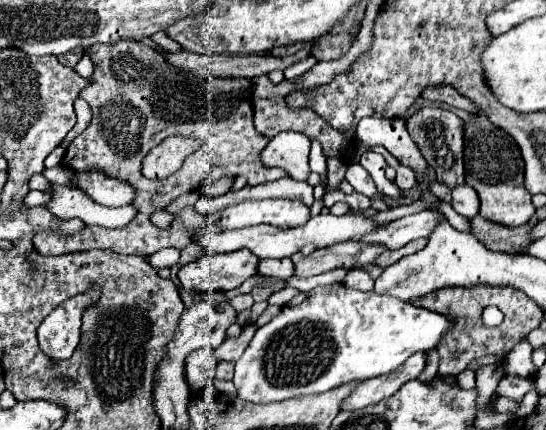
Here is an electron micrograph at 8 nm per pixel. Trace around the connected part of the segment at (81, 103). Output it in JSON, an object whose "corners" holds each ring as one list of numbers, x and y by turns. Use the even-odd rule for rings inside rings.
{"corners":[[81,98,75,100,75,112,77,112,77,124,65,136,65,140,61,142,63,148,67,148,75,140,75,136,79,136,89,126,89,106,85,104,85,100,81,100]]}

